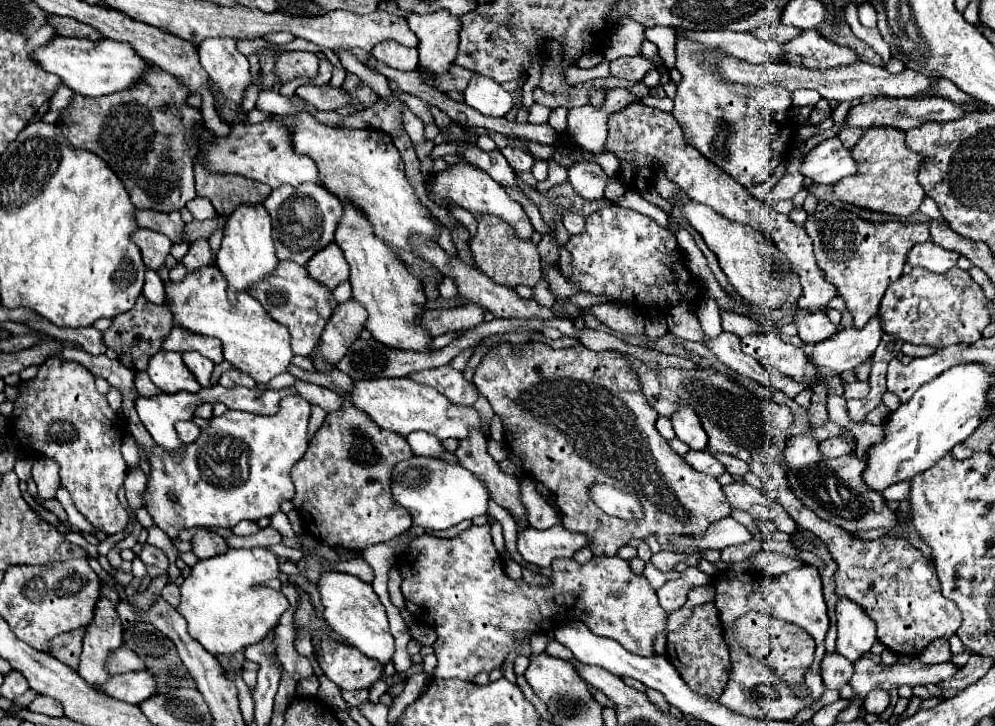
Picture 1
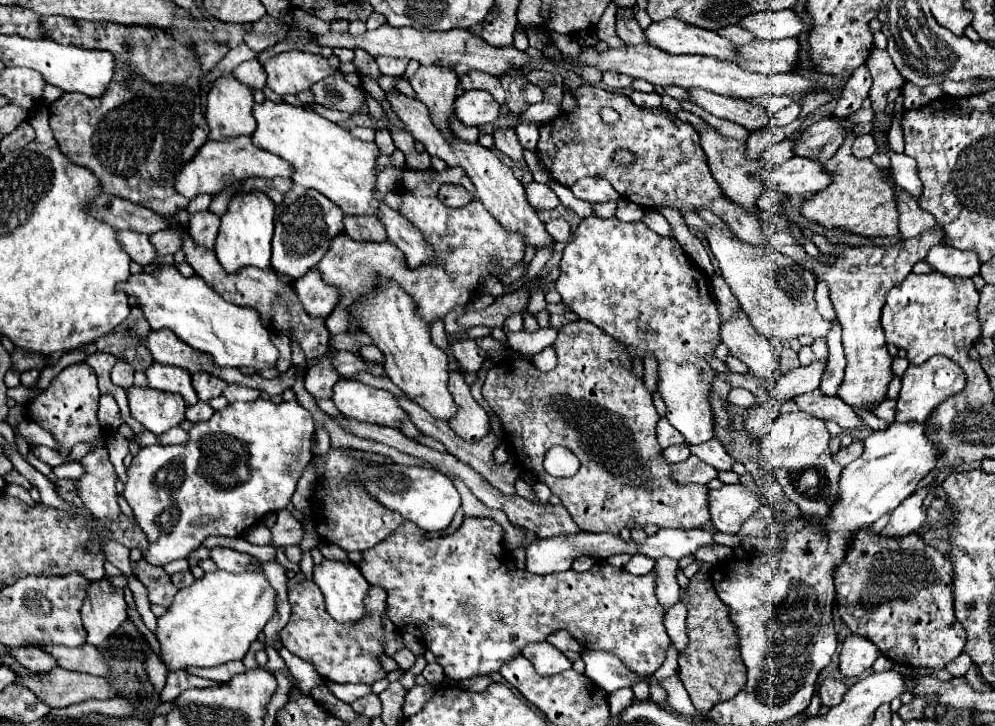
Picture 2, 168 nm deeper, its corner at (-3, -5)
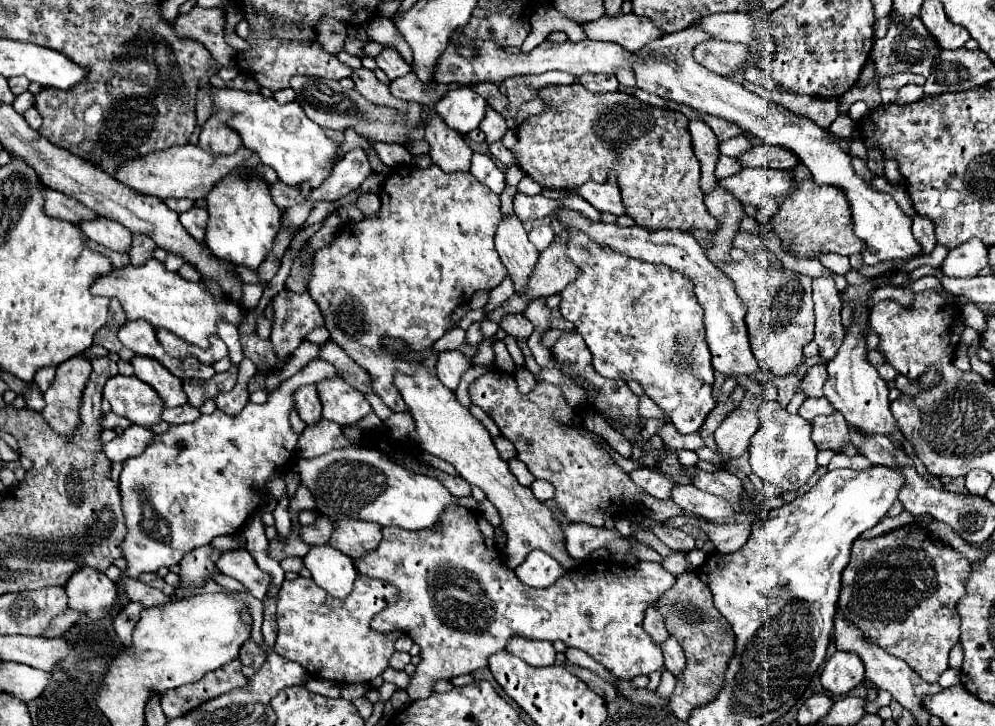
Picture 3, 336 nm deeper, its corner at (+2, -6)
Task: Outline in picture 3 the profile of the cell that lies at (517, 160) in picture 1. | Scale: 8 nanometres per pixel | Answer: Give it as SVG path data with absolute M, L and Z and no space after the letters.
M487 106L485 118L483 118L483 122L479 124L479 128L485 132L487 142L491 144L491 142L501 140L501 136L503 136L505 130L507 130L507 124L505 124L505 118L503 118L499 112L495 112L491 106Z

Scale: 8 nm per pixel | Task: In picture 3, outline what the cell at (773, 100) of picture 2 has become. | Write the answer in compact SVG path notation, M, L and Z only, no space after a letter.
M685 28L675 34L663 34L659 40L651 40L649 44L645 44L641 50L635 52L637 58L641 58L641 62L633 64L637 88L657 94L665 100L695 108L701 114L723 118L731 124L737 124L747 134L761 138L769 146L781 146L793 152L799 164L803 164L811 172L817 184L835 186L847 196L853 230L865 242L865 248L861 252L865 264L873 266L885 260L911 260L923 256L921 244L913 238L911 232L911 218L897 206L897 202L889 194L873 190L855 174L851 156L839 146L835 136L831 136L825 128L817 126L809 118L793 114L791 110L745 90L741 84L727 80L725 76L717 76L707 68L699 68L691 52L695 44L703 40L707 40L707 34L701 28Z

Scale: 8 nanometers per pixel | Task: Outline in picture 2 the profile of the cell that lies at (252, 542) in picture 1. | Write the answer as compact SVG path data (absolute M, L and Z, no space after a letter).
M288 509L278 513L278 521L276 521L276 525L270 531L272 531L272 545L274 547L298 545L302 535L304 535L302 523L296 521Z

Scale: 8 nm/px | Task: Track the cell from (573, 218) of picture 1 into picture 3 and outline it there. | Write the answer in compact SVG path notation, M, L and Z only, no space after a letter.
M539 224L539 226L535 226L527 236L529 236L531 244L535 244L535 248L537 248L539 252L543 252L543 250L553 242L553 238L555 238L551 226L547 226L547 224Z

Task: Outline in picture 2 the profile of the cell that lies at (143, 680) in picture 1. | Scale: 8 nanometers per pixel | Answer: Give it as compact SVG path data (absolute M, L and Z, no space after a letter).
M60 667L44 673L40 681L18 677L18 683L24 683L50 707L68 707L86 699L114 699L120 695L106 677L74 673Z

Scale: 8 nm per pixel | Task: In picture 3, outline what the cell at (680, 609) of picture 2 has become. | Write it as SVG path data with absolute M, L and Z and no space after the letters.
M669 636L663 642L661 650L663 650L663 656L665 656L665 668L677 678L685 670L685 654L683 654L683 648L679 646L679 642L673 636Z

